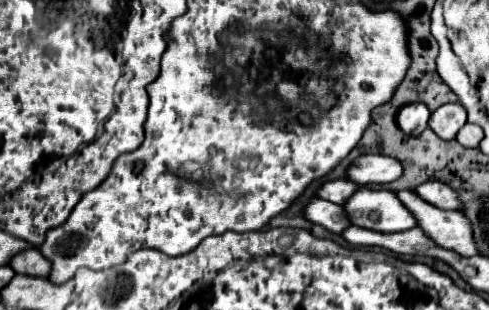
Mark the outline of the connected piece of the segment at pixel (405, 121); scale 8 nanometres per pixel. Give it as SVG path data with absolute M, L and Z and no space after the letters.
M411 103L407 107L403 107L403 111L399 111L399 127L407 133L407 135L421 135L423 129L427 127L429 121L429 109L425 103Z

